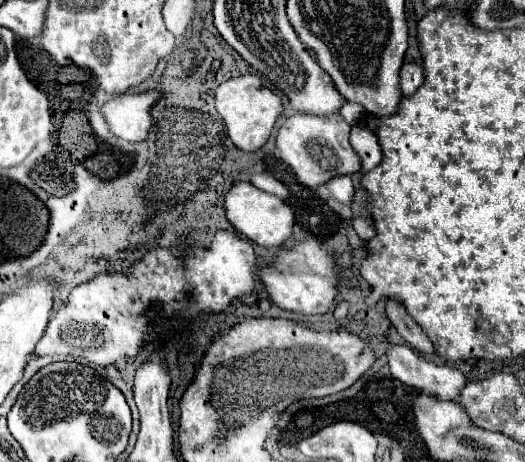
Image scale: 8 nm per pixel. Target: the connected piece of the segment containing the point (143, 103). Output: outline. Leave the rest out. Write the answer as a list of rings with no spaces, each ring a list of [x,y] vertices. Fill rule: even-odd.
[[[148,89],[142,93],[122,93],[108,99],[100,107],[108,133],[130,143],[146,141],[152,123],[150,111],[162,95],[164,93],[160,89]]]

